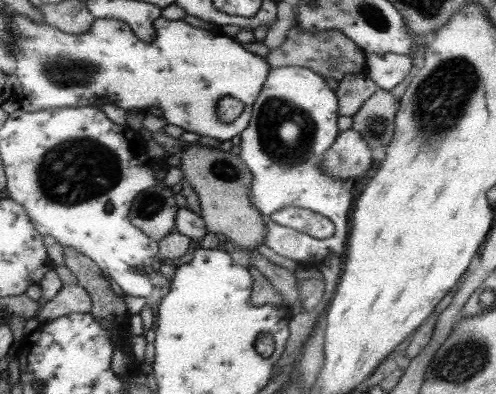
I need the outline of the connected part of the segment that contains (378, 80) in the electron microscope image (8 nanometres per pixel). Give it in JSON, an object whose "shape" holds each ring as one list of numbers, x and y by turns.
{"shape":[[389,53,384,55,365,54,367,75,379,87,386,91,394,89,406,79,412,69,409,55]]}

